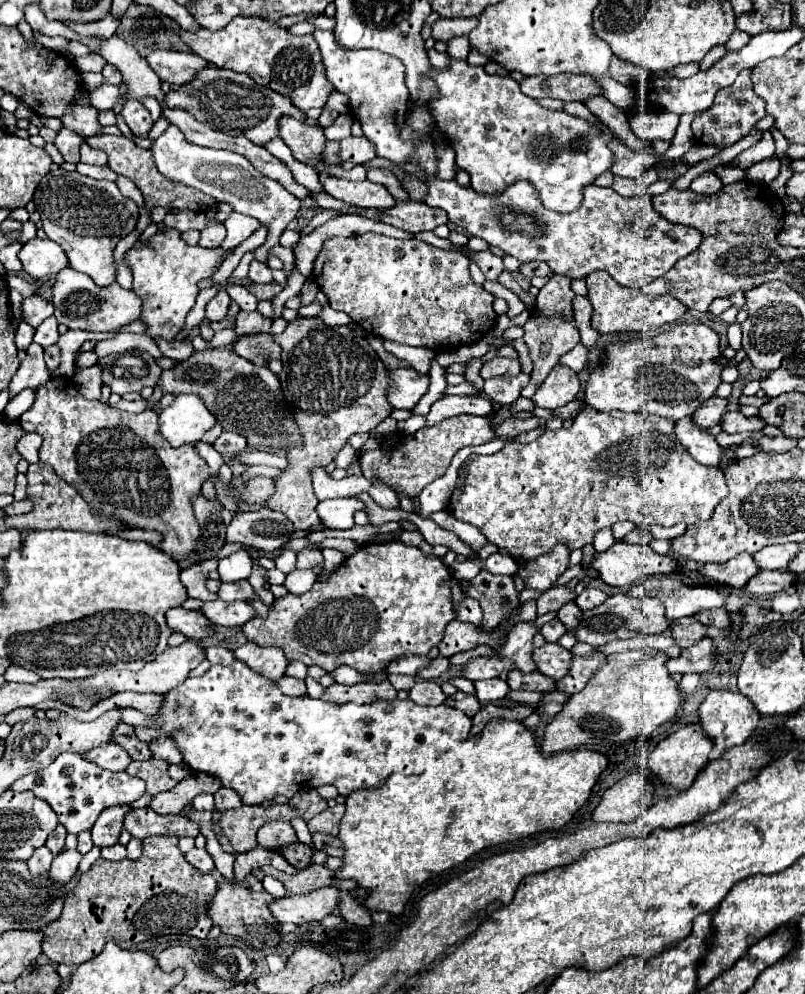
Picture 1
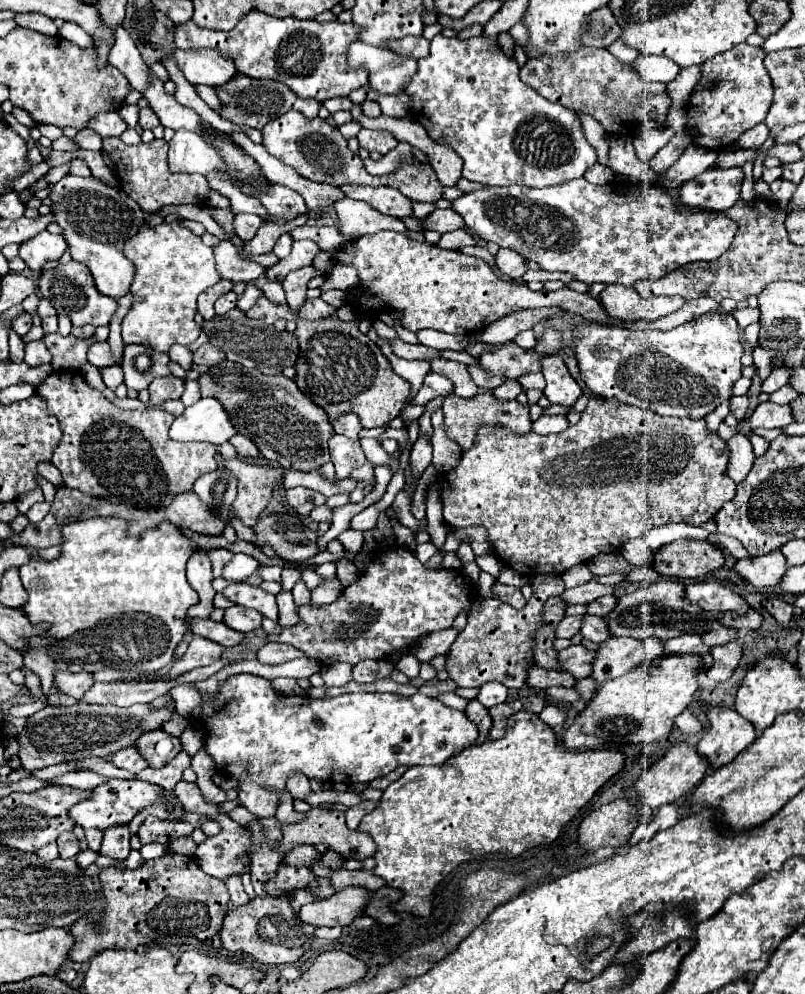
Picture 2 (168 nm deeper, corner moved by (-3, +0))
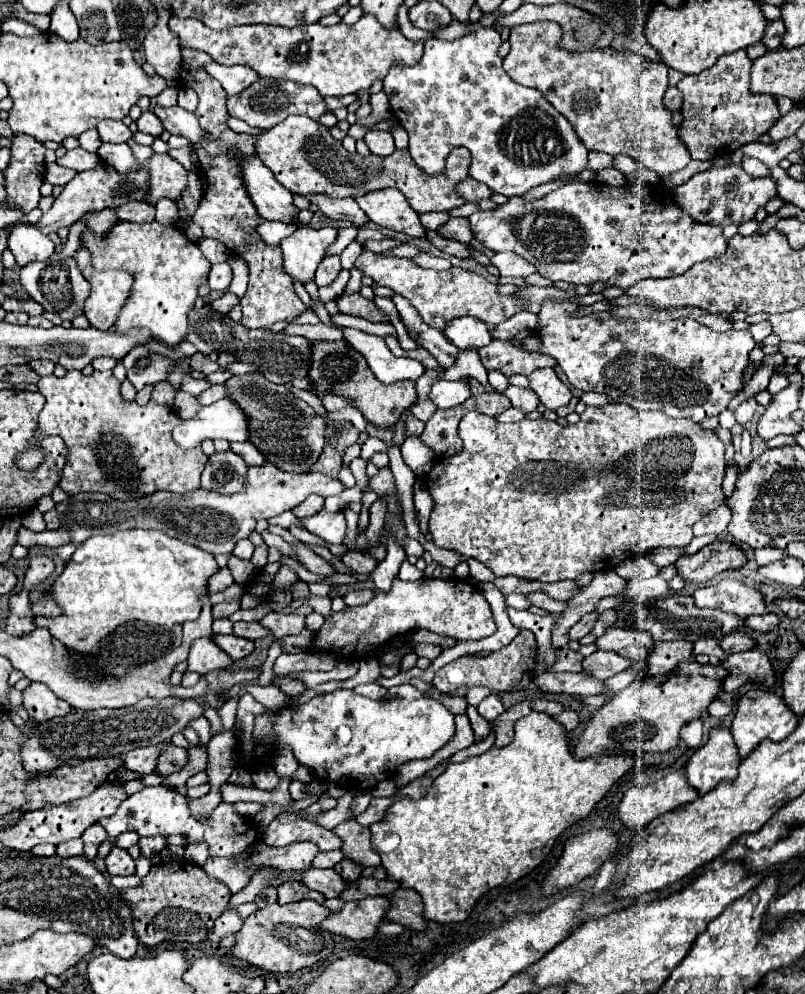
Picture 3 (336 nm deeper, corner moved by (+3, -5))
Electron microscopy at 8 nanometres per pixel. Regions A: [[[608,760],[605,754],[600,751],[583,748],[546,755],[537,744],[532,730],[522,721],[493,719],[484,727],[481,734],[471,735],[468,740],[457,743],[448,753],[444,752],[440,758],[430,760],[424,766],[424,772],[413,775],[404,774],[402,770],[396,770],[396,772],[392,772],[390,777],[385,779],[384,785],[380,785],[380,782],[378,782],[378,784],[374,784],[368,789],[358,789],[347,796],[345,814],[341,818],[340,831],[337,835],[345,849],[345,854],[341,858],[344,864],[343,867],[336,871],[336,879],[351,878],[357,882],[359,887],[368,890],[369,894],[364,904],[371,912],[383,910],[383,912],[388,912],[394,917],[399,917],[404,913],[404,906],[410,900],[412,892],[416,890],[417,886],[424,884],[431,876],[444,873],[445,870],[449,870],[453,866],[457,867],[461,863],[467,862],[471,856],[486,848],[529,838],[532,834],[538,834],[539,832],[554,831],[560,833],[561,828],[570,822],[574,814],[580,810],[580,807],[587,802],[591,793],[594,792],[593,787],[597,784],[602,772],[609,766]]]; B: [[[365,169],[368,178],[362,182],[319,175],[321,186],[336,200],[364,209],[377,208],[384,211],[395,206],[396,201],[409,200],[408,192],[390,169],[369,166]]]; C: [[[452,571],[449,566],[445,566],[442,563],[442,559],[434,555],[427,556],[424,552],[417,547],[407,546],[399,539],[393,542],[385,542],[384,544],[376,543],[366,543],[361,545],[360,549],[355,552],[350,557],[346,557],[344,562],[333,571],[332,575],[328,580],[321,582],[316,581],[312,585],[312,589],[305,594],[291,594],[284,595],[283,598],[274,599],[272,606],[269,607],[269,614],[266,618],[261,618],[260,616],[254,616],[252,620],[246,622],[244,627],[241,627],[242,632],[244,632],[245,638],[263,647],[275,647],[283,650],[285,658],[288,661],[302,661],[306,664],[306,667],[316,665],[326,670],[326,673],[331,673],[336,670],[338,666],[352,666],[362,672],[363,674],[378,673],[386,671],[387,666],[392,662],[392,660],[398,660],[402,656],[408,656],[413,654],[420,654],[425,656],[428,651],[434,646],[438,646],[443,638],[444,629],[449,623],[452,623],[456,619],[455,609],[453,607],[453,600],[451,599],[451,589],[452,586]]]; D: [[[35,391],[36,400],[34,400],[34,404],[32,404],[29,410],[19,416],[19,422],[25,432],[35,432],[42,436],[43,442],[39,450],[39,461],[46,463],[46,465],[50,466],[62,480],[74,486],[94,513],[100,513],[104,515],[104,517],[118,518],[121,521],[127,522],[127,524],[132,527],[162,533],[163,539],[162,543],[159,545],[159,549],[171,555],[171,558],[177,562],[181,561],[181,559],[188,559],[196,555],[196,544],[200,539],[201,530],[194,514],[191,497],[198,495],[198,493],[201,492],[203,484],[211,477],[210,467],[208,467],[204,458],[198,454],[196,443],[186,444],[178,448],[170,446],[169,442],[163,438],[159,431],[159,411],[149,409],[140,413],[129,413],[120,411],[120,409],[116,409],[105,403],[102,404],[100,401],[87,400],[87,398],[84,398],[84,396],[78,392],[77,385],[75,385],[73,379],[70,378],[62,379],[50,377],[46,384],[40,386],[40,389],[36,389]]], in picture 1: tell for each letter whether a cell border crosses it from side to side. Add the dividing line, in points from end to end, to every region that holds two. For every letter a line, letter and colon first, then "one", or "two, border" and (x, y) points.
A: one
B: two, border (366, 179), (381, 183), (396, 200)
C: one
D: one

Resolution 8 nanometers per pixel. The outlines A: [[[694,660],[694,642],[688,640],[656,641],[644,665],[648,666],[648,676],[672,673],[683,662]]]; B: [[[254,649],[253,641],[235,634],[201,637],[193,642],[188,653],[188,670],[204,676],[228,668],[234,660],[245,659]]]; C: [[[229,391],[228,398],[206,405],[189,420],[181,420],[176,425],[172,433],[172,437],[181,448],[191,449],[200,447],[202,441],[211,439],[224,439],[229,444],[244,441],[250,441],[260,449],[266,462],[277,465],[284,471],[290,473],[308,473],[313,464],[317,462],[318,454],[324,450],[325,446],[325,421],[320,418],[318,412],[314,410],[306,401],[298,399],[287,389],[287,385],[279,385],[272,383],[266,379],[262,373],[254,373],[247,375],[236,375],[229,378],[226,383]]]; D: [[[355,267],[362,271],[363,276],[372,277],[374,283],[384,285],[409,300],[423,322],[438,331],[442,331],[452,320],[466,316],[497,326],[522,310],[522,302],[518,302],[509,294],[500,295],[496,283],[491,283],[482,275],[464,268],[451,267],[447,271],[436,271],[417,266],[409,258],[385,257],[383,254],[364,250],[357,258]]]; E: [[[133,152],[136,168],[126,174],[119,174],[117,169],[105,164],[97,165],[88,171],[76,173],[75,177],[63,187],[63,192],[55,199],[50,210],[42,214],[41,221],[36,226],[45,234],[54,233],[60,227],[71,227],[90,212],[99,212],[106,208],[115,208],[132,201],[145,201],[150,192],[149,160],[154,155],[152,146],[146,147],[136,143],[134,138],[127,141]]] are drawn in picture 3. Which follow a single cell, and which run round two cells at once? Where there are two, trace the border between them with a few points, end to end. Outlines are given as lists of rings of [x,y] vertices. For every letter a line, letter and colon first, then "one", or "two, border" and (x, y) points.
A: one
B: two, border (213, 636), (212, 638), (234, 659)
C: two, border (227, 398), (232, 398), (246, 415), (248, 419), (248, 440)
D: one
E: one

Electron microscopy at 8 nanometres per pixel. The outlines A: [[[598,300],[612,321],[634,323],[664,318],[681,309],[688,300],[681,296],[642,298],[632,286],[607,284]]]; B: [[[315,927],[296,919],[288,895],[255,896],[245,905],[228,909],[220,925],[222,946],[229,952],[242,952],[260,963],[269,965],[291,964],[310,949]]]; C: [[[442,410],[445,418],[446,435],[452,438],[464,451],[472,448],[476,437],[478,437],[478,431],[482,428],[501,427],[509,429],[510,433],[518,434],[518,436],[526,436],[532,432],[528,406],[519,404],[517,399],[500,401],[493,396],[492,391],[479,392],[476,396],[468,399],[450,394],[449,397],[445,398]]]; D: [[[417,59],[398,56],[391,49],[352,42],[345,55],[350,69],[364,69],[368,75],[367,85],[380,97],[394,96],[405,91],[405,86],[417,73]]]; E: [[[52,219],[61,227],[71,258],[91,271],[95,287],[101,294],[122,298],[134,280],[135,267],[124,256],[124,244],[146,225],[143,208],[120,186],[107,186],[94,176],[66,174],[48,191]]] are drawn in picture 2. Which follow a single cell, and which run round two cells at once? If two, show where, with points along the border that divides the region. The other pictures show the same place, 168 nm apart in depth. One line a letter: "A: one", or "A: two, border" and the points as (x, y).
A: one
B: one
C: one
D: one
E: one

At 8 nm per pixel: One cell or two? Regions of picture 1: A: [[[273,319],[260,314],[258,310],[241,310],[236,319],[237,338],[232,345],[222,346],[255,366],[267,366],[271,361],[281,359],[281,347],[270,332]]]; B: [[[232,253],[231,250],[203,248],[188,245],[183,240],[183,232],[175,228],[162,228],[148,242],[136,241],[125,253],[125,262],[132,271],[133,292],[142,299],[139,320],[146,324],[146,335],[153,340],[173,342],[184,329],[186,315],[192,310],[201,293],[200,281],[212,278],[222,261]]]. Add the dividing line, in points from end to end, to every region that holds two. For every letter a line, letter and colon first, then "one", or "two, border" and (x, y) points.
A: two, border (269, 332), (253, 332), (237, 335)
B: one

